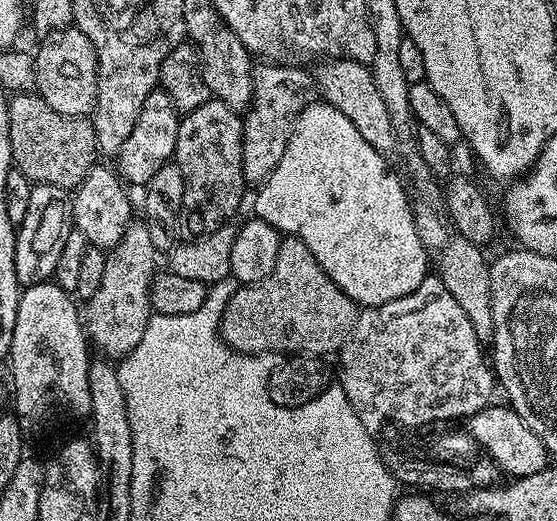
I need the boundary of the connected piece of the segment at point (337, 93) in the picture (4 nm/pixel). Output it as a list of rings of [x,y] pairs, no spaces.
[[[329,58],[318,63],[319,67],[314,67],[313,77],[318,93],[323,94],[322,101],[326,105],[337,108],[337,112],[341,112],[341,116],[345,116],[345,120],[349,120],[353,124],[353,128],[357,128],[357,132],[361,132],[361,136],[373,148],[377,148],[380,156],[390,155],[390,150],[397,146],[395,129],[393,128],[393,120],[389,116],[389,108],[385,108],[385,99],[382,98],[381,92],[377,92],[377,84],[371,75],[370,65],[362,62],[354,62],[353,60],[345,60],[344,58]]]

